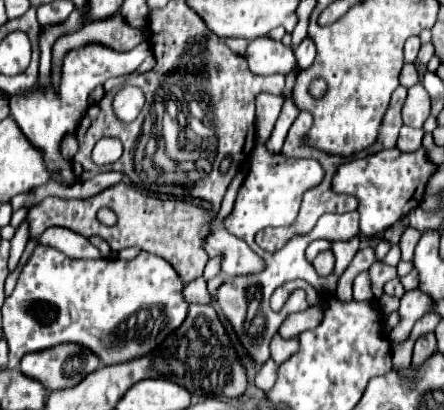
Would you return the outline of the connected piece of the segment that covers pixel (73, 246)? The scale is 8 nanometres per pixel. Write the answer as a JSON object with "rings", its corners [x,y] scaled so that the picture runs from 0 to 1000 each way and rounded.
{"rings":[[[104,559],[86,593],[122,602],[162,632],[225,632],[225,612],[194,578],[158,568],[158,559]]]}

